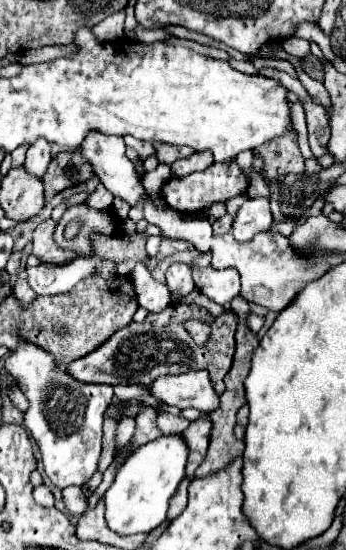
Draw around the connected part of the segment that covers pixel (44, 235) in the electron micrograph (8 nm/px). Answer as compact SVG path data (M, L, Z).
M47 219L41 225L37 225L37 229L33 233L33 255L37 255L41 261L55 261L55 263L75 259L77 257L75 253L67 253L55 245L55 241L51 237L55 225L57 223L53 219Z

